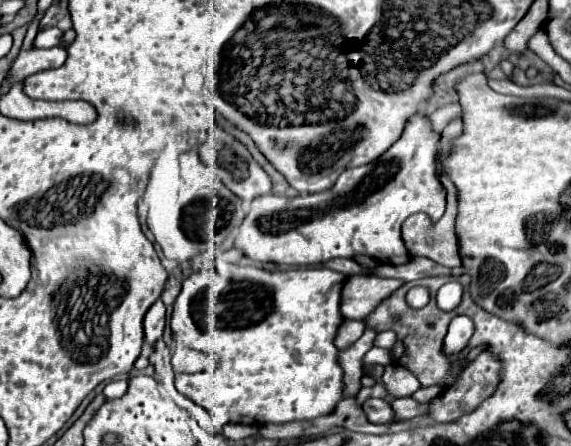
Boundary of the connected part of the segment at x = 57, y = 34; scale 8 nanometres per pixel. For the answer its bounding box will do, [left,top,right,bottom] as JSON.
[35,28,63,48]

